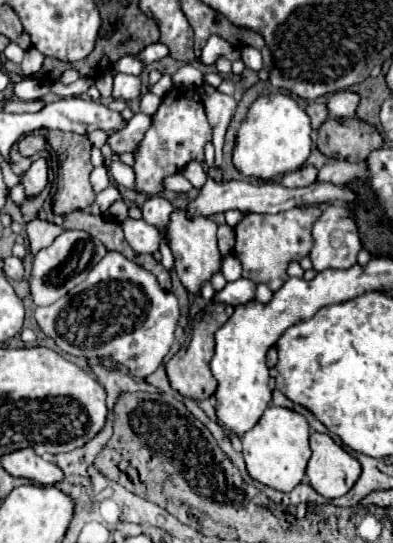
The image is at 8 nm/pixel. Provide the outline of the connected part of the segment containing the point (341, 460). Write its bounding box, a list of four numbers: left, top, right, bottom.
[306,432,360,500]

